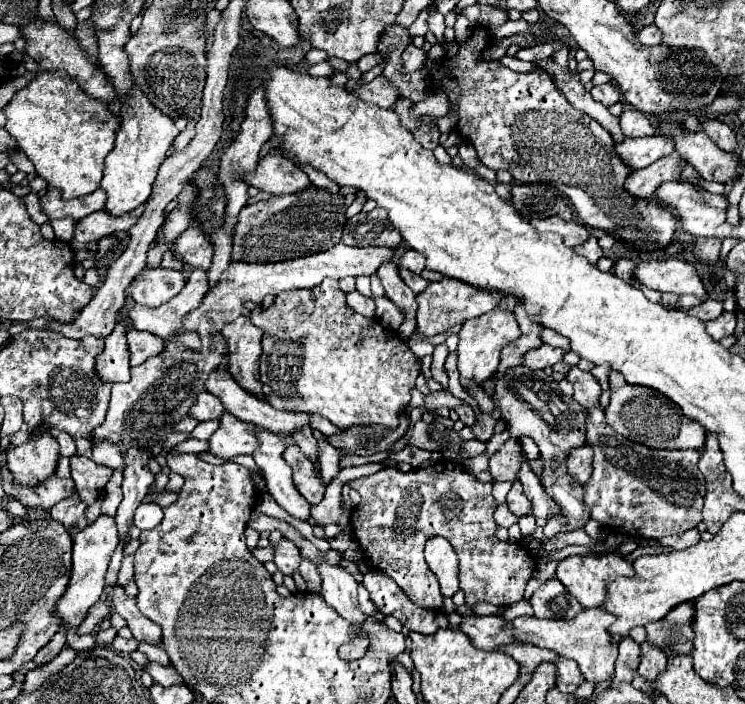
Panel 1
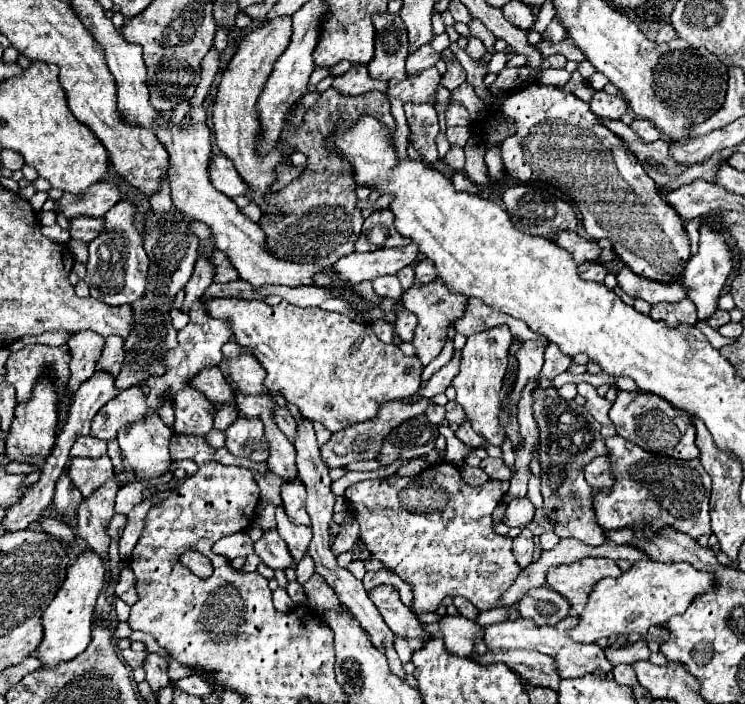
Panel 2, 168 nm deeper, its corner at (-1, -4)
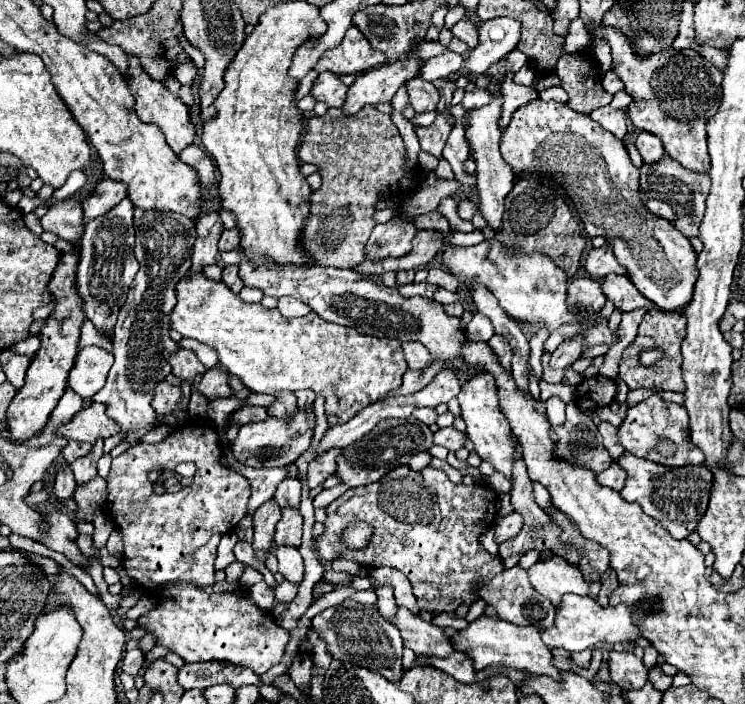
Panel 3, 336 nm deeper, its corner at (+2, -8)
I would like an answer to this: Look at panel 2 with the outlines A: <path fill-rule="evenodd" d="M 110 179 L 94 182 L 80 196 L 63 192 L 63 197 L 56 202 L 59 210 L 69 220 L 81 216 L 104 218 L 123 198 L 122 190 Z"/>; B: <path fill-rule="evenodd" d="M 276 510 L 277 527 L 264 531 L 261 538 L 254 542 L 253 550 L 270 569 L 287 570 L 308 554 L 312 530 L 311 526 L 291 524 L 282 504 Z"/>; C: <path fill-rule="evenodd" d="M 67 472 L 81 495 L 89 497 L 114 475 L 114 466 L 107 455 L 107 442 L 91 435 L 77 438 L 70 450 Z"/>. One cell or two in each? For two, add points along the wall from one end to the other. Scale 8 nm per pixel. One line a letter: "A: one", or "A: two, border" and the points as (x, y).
A: one
B: two, border (277, 528), (278, 535), (286, 545), (287, 553), (293, 564)
C: two, border (106, 454), (103, 453), (94, 458), (74, 457), (70, 459)

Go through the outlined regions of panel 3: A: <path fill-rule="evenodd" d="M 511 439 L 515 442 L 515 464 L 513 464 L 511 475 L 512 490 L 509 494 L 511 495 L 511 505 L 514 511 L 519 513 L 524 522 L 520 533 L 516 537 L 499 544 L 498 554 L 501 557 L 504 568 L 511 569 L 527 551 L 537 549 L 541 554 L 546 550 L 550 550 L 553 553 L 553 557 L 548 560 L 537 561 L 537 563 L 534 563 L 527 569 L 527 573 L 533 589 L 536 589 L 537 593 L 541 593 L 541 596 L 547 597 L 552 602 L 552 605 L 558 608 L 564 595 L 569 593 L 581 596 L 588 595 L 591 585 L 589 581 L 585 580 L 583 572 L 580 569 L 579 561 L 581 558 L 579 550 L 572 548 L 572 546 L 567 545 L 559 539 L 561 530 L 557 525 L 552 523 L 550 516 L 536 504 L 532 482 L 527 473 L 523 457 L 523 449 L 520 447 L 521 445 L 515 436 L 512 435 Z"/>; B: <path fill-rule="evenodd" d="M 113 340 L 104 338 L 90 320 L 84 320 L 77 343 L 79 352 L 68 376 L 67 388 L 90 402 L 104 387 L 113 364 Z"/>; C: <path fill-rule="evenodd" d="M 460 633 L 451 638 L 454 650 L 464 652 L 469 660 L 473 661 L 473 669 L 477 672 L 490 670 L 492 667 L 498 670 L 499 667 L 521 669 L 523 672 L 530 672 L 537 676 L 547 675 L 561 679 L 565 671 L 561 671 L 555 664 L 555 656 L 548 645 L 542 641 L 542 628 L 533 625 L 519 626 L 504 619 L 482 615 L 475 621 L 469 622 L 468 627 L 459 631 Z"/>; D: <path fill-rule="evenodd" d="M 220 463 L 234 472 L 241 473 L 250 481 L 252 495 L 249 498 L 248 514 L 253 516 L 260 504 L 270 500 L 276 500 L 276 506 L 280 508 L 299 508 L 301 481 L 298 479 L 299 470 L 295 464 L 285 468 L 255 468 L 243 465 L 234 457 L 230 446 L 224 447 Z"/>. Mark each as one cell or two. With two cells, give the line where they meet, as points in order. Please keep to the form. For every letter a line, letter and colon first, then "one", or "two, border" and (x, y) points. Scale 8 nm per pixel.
A: two, border (553, 555), (559, 555), (570, 563), (578, 565)
B: two, border (79, 350), (83, 346), (95, 344), (102, 346), (110, 352)
C: one
D: two, border (297, 476), (288, 475), (275, 488), (272, 494), (273, 499)

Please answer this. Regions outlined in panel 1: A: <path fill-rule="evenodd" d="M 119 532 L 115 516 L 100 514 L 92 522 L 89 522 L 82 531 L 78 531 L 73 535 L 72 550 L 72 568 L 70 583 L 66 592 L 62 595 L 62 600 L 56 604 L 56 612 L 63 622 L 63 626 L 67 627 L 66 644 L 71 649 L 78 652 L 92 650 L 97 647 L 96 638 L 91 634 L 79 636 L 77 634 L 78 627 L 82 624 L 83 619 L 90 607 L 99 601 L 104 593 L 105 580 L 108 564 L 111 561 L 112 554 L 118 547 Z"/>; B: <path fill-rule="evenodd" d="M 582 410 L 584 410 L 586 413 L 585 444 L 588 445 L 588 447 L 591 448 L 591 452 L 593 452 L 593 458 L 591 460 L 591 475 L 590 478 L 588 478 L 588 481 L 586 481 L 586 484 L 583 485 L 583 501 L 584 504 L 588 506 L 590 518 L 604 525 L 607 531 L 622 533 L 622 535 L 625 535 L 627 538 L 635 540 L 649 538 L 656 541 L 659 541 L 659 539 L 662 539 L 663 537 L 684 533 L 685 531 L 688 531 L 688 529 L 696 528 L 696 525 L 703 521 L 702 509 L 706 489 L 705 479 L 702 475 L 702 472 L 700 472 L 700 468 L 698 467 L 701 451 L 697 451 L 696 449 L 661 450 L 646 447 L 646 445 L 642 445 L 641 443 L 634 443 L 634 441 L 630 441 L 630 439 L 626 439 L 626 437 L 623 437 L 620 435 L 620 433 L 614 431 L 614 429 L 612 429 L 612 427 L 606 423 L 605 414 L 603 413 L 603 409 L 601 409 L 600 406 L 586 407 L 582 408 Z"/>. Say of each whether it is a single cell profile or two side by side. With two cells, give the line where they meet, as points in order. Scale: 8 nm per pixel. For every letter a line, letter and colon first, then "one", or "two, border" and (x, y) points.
A: one
B: one

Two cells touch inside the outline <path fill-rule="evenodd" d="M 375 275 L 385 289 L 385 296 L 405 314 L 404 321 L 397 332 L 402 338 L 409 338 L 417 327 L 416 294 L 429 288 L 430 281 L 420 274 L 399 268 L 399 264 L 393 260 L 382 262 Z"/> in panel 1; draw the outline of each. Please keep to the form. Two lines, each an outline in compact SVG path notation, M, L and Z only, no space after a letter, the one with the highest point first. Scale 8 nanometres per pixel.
M393 260L382 262L375 275L378 276L382 288L385 289L385 296L405 314L404 321L397 332L402 338L409 338L417 327L416 294L404 283L399 273L399 264Z
M399 268L399 273L404 283L410 287L414 294L422 293L422 290L429 288L430 281L424 279L422 275L410 272L408 269Z

